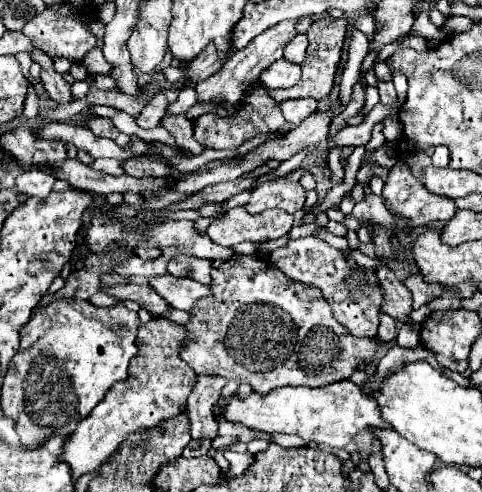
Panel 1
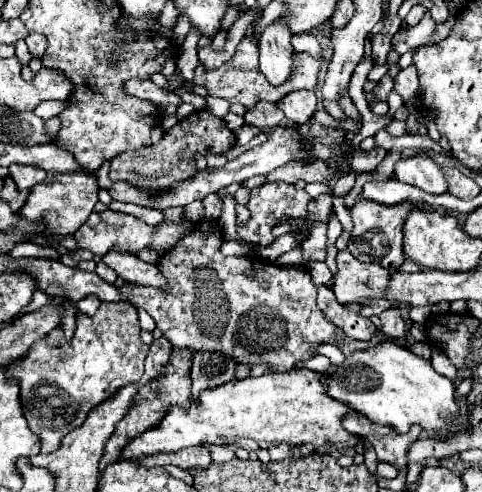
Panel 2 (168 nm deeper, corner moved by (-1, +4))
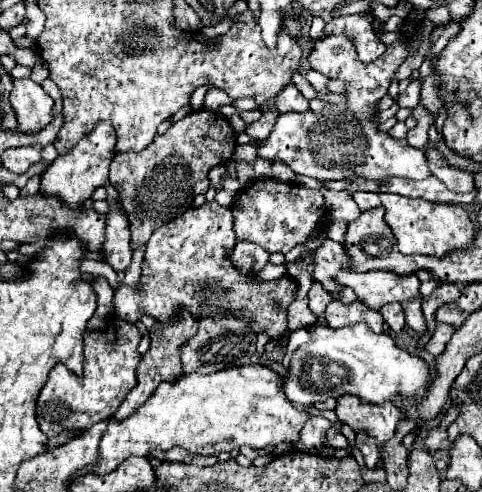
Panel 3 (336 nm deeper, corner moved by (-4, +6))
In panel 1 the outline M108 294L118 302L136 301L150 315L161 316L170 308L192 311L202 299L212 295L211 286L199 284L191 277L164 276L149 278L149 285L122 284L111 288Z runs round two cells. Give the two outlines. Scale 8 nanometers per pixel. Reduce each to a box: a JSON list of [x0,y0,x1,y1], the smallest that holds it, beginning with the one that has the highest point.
[[149,276,212,312],[108,284,171,316]]

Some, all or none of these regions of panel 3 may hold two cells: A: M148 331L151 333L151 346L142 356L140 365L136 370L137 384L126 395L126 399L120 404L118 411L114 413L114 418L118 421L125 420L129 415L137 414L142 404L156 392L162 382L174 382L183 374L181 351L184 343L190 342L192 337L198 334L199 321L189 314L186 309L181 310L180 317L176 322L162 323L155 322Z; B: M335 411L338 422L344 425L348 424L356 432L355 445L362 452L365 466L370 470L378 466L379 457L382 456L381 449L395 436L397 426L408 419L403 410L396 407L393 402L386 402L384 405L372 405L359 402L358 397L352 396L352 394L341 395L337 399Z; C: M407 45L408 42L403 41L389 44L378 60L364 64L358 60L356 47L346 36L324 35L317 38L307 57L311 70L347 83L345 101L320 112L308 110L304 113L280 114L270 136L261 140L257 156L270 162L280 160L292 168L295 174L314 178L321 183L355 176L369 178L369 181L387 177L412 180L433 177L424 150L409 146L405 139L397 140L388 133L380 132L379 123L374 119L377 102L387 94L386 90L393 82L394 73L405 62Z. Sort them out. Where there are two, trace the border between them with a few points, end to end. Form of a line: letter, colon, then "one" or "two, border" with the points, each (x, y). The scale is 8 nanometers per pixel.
A: one
B: two, border (356, 433), (358, 431), (365, 431), (373, 437), (375, 444), (380, 449)
C: one

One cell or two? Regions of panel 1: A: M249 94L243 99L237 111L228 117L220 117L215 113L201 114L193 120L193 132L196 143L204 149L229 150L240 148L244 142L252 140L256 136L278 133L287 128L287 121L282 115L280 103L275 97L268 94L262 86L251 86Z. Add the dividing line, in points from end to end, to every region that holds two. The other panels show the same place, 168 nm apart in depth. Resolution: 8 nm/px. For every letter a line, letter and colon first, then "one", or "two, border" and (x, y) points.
A: one

